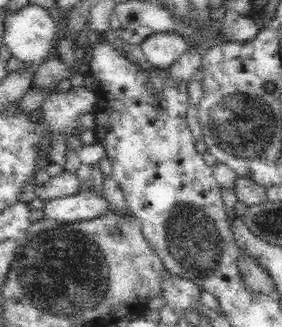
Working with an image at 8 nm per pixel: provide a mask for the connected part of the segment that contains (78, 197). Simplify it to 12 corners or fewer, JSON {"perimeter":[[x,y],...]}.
{"perimeter":[[80,189],[46,200],[44,220],[86,221],[102,215],[104,194]]}

